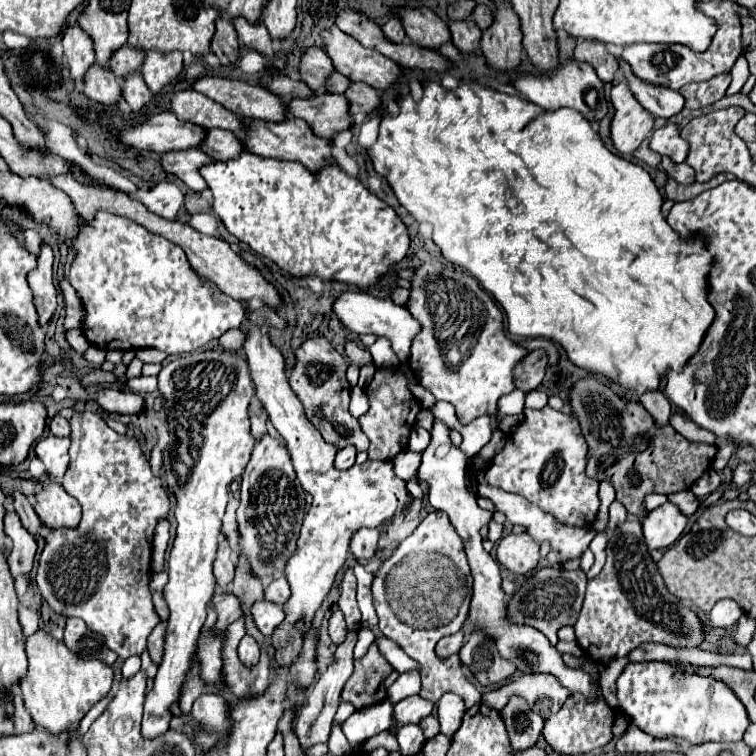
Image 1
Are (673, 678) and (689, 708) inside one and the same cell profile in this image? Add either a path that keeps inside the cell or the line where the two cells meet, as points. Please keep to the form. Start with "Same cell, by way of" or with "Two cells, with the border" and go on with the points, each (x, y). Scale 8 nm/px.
Same cell, by way of (682, 695)

